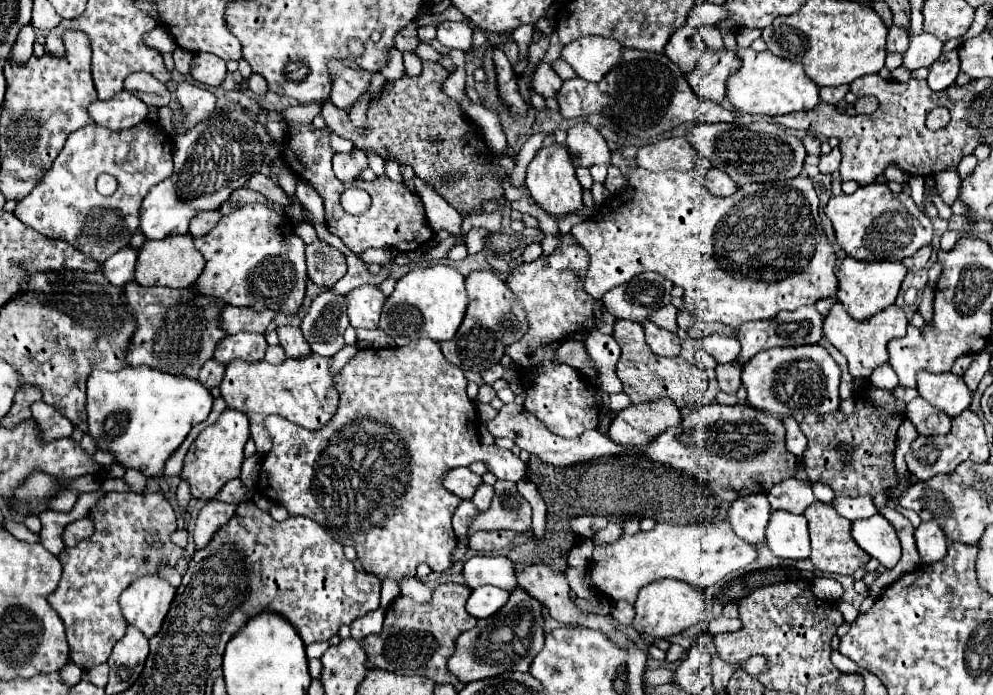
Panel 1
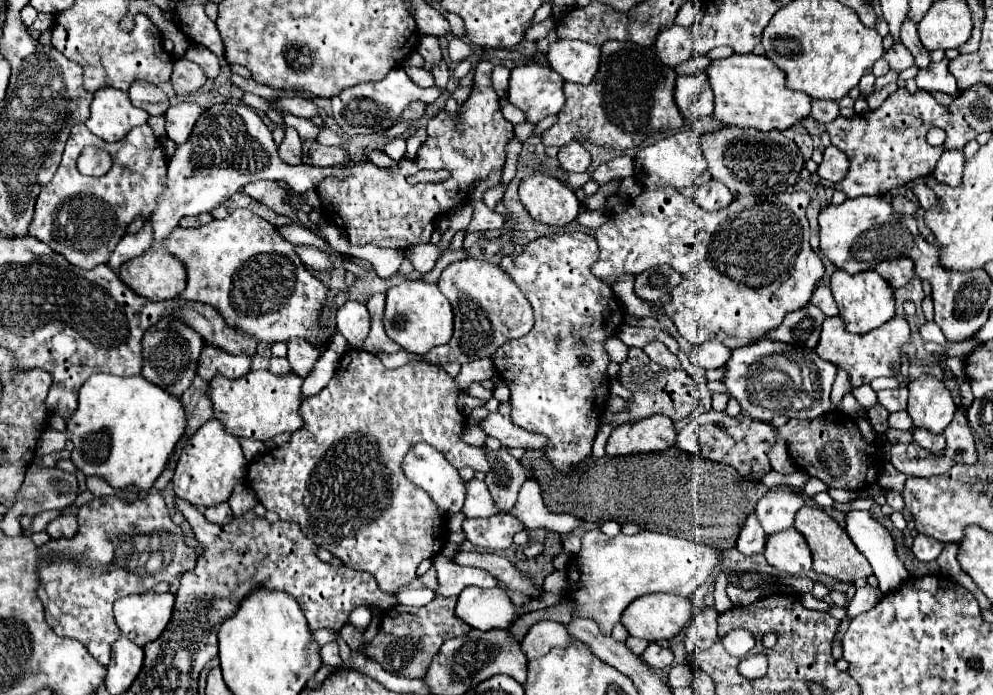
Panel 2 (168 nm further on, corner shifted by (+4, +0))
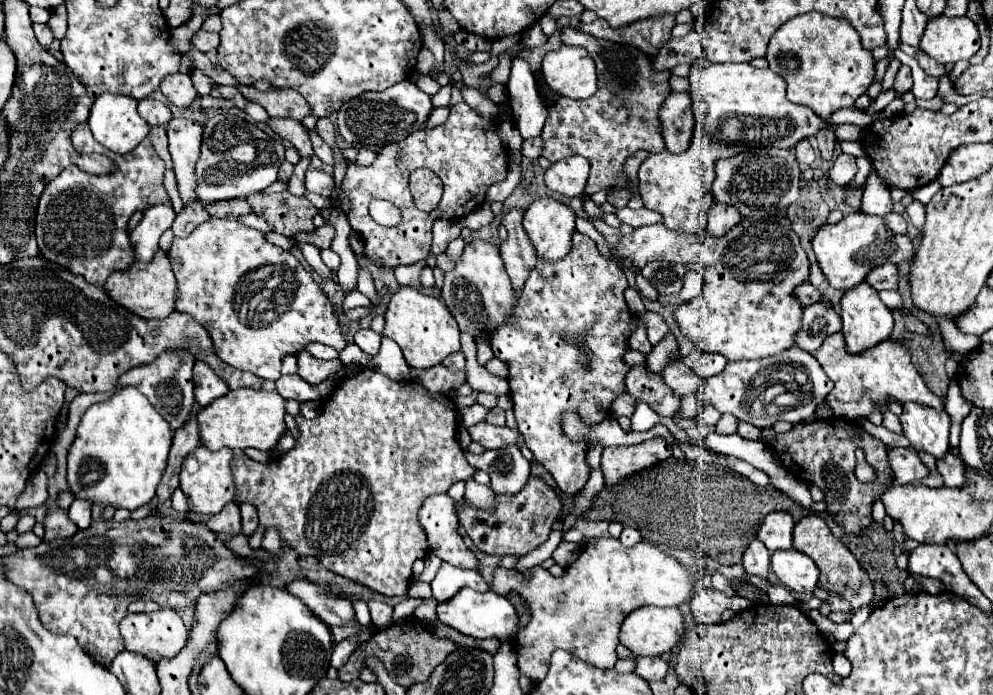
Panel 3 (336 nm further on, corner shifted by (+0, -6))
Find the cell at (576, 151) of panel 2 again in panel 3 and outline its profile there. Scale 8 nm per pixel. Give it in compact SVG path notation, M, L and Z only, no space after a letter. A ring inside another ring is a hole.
M573 155L569 159L553 163L545 171L545 185L555 193L573 199L585 195L587 177L589 177L589 163L581 155Z

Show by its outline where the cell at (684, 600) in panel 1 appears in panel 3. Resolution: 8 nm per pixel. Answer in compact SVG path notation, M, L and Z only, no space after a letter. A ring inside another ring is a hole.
M639 607L621 625L619 641L633 655L663 655L685 635L685 619L677 607Z

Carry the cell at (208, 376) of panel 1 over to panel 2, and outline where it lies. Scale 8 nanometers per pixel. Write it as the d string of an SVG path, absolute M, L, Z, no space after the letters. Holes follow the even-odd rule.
M197 375L191 387L181 395L181 401L189 411L189 425L185 433L193 435L207 419L213 417L213 407L209 399L209 381Z

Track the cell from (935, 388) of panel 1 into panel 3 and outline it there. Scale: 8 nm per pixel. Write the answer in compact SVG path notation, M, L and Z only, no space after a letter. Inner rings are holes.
M905 403L901 413L903 435L909 439L909 449L925 451L935 459L943 459L949 449L951 419L945 411L935 411L919 403Z

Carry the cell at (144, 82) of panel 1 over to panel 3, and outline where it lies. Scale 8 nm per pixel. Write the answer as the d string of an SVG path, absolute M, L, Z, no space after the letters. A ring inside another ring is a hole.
M141 99L139 101L139 115L151 125L151 127L161 127L171 121L171 111L165 103L161 101L151 101L151 99Z

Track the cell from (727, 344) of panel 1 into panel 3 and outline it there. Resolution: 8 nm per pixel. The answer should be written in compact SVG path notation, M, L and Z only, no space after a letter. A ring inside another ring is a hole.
M693 351L691 355L683 357L681 359L687 367L691 367L701 379L709 379L717 373L721 373L727 365L727 359L723 355L717 355L717 353L703 353L703 351Z

